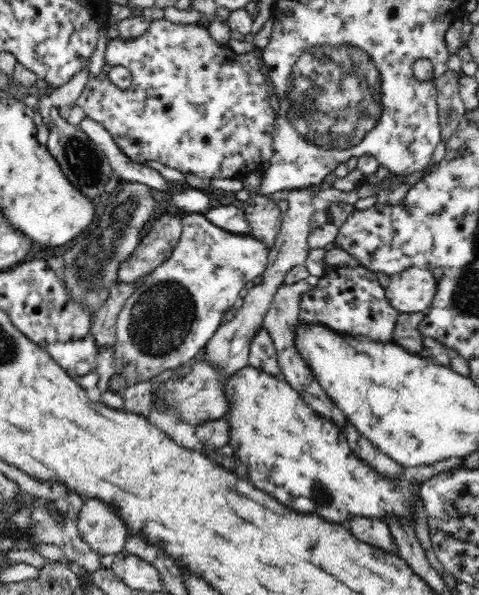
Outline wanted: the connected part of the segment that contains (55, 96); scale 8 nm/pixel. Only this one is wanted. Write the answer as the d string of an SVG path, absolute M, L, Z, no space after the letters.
M85 66L77 76L73 76L67 84L55 88L49 97L41 97L39 99L38 112L42 118L42 123L50 132L52 127L50 119L50 107L68 108L77 104L79 96L83 92L83 88L88 82L88 66Z

